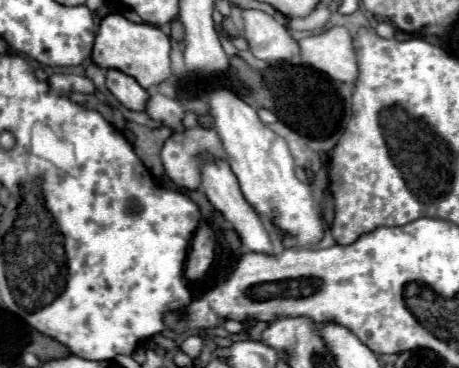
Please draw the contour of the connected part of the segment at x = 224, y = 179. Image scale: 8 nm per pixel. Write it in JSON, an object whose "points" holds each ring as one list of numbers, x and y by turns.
{"points":[[226,160,204,162,204,166,202,166,202,188,204,188,204,194,208,196,210,204,232,224,232,228,240,236,240,242,246,250,274,254,274,244,272,244,272,238,270,238,266,224,254,212,254,208,244,200,244,196,240,192,240,184,236,184,236,176,232,176,232,170,228,168]]}

